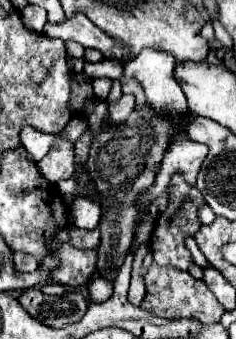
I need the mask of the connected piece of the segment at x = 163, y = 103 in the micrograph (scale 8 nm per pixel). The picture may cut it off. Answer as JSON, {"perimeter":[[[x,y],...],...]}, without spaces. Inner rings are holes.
{"perimeter":[[[144,48],[134,60],[124,64],[124,76],[136,78],[146,92],[146,100],[152,108],[168,112],[172,122],[178,122],[186,112],[186,96],[180,84],[174,80],[174,56],[170,52],[158,52]]]}

